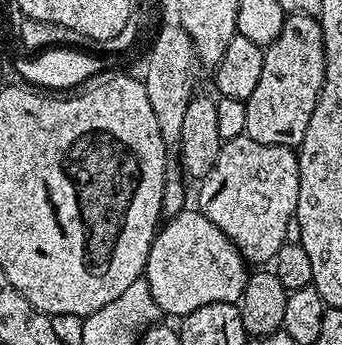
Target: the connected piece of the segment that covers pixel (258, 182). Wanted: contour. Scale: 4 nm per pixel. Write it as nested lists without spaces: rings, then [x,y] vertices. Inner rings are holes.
[[[245,135],[223,141],[216,163],[199,185],[197,208],[234,241],[247,262],[255,261],[258,267],[273,262],[284,244],[288,223],[294,220],[300,195],[297,152],[289,145],[256,143]]]

